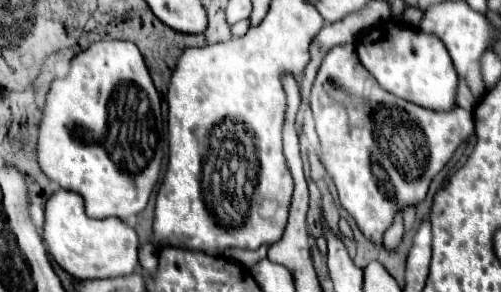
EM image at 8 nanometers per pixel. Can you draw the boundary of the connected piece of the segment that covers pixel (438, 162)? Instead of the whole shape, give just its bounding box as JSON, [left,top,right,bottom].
[311,45,475,243]

